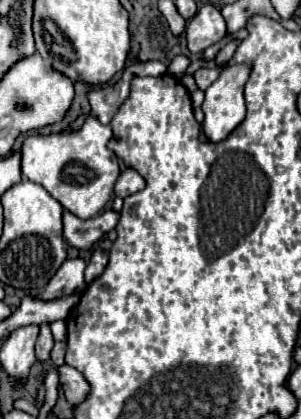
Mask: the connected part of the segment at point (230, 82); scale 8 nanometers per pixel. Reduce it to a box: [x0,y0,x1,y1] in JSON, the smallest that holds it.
[202,62,252,142]

